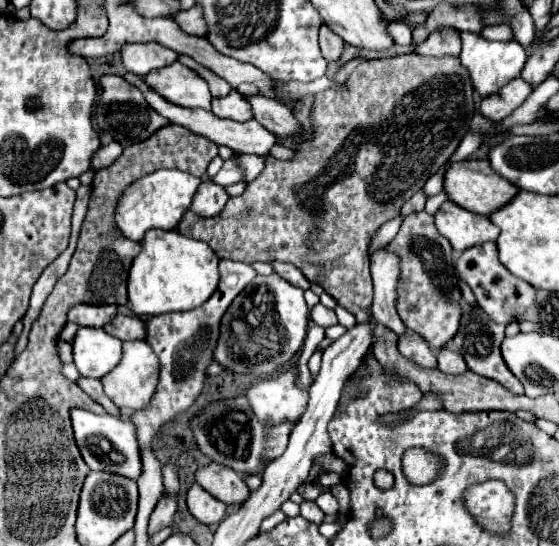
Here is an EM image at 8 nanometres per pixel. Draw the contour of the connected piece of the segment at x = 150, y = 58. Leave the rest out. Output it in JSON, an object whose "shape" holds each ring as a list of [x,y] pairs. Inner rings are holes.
{"shape":[[[126,43],[120,51],[120,57],[126,71],[144,75],[152,69],[172,65],[178,55],[172,49],[166,49],[158,43]]]}

